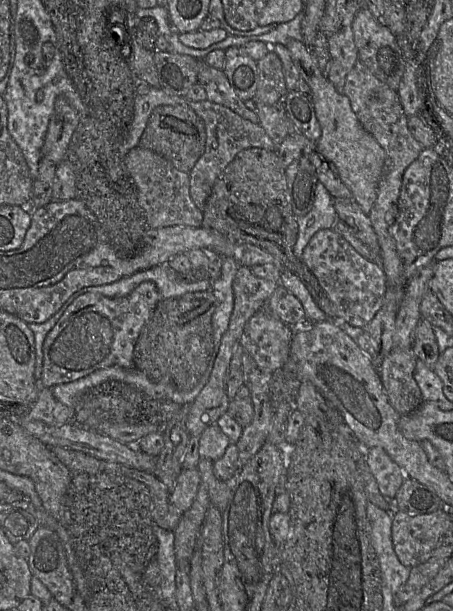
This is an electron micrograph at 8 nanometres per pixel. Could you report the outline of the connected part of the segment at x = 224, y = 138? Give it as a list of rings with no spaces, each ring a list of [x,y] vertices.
[[[185,98],[185,103],[189,105],[205,123],[205,152],[189,172],[191,198],[196,206],[203,211],[216,181],[222,175],[227,165],[240,151],[252,147],[273,150],[275,152],[276,149],[272,139],[260,124],[253,123],[241,117],[230,108],[209,101],[208,99],[204,101],[192,101]]]

